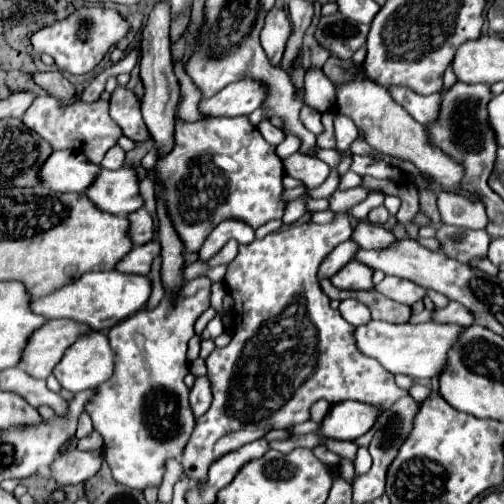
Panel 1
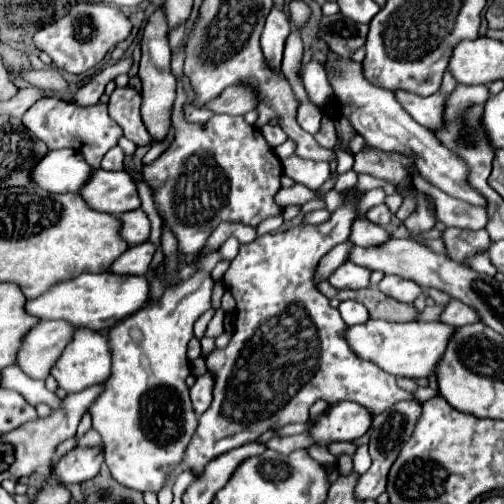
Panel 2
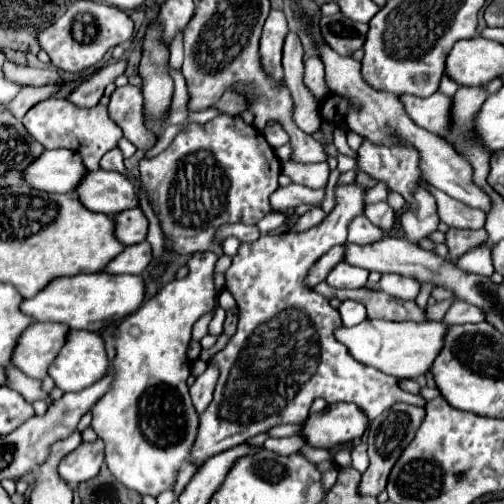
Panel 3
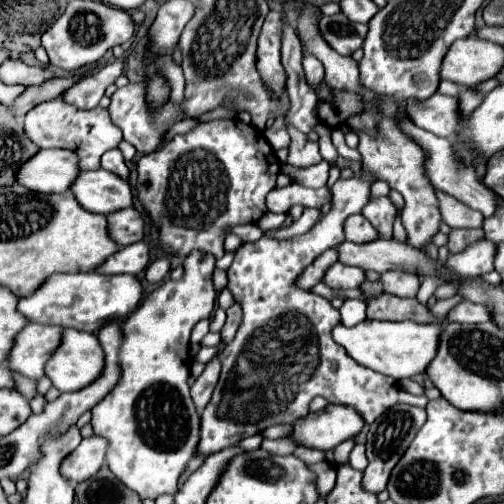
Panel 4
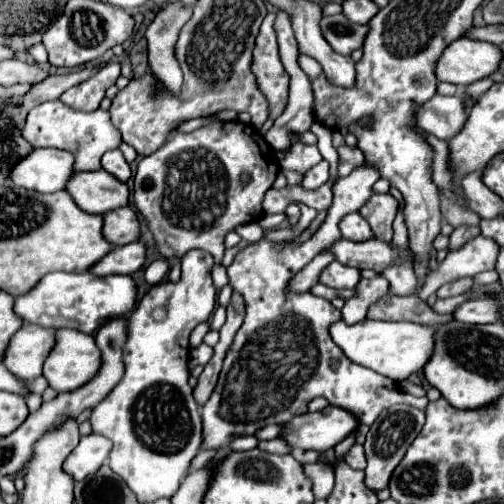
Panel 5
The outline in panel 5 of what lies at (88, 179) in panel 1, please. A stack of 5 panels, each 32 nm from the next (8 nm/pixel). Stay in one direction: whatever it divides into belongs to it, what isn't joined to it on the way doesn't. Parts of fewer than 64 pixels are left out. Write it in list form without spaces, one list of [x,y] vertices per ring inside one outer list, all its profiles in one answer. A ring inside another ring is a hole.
[[[36,148],[24,160],[20,160],[10,180],[16,186],[34,192],[58,192],[66,188],[66,182],[74,176],[72,152],[56,148]]]

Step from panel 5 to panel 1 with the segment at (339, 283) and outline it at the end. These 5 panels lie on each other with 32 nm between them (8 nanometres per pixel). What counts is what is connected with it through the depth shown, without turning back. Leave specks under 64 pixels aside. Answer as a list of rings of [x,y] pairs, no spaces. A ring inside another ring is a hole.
[[[354,260],[354,262],[346,264],[330,280],[332,280],[332,284],[336,284],[336,288],[342,288],[342,290],[370,290],[370,288],[374,288],[372,274],[374,274],[372,268]]]

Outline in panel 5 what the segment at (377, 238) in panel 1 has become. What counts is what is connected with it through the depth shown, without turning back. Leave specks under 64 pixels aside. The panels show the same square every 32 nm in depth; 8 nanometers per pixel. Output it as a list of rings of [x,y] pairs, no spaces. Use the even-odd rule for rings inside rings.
[[[348,214],[340,222],[340,230],[342,230],[342,236],[352,242],[364,242],[368,238],[374,238],[370,224],[360,214]]]

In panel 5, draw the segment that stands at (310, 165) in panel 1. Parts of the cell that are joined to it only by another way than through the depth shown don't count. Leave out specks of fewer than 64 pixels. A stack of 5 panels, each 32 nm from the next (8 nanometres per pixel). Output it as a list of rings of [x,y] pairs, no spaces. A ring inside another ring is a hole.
[[[322,160],[320,164],[316,164],[314,168],[310,168],[304,174],[302,186],[308,188],[308,190],[314,190],[314,188],[320,188],[320,184],[326,184],[326,182],[328,182],[328,162]]]

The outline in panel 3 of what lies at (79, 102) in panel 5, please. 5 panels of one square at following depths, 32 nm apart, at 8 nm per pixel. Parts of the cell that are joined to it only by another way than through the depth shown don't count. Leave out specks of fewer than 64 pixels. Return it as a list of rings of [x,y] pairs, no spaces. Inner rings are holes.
[[[118,60],[118,62],[114,62],[114,64],[108,64],[106,68],[98,70],[96,74],[92,74],[88,80],[80,82],[80,84],[74,88],[74,92],[70,94],[68,100],[70,100],[72,104],[80,106],[80,108],[92,108],[92,106],[96,106],[98,100],[100,100],[102,94],[104,94],[104,88],[106,88],[110,82],[114,82],[120,74],[124,74],[124,72],[126,72],[126,66],[128,66],[126,60]]]

